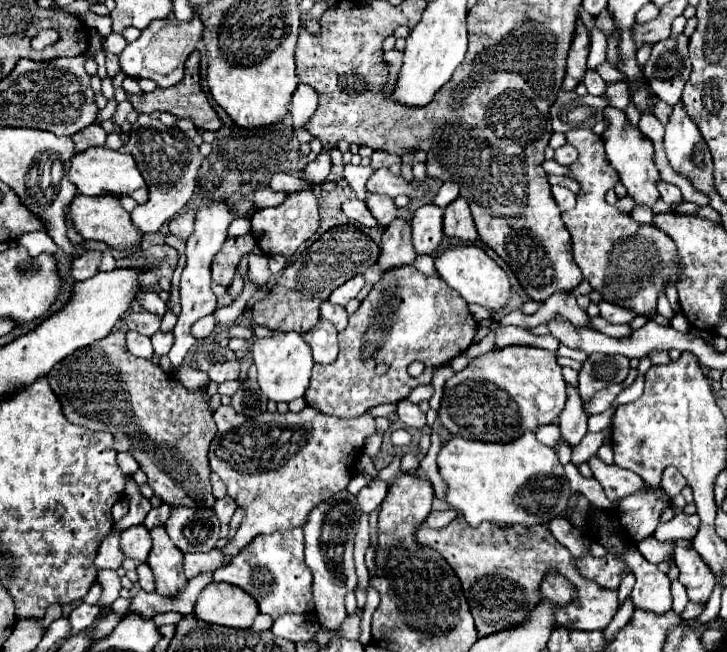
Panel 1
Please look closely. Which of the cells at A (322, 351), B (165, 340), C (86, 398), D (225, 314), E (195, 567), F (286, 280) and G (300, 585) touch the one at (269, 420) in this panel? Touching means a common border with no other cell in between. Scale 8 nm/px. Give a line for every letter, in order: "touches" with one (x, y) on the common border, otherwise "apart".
A: apart
B: apart
C: touches (210, 442)
D: apart
E: touches (225, 555)
F: apart
G: touches (265, 533)

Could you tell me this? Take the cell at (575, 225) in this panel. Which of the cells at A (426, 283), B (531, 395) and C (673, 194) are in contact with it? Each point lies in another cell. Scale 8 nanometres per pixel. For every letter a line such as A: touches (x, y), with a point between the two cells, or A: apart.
A: apart
B: apart
C: apart

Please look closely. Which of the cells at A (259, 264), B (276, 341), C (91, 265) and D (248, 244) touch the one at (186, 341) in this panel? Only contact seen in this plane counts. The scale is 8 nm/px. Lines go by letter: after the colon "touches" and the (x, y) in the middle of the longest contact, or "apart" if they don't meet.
A: apart
B: apart
C: apart
D: touches (214, 257)

